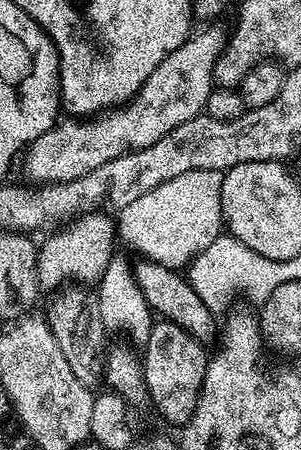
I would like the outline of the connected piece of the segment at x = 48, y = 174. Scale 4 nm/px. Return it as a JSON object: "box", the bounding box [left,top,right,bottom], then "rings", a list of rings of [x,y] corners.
{"box":[24,26,228,184],"rings":[[[206,26],[203,32],[195,31],[191,35],[189,40],[186,40],[182,45],[179,46],[172,54],[168,54],[168,58],[164,58],[164,62],[160,62],[160,66],[156,66],[156,70],[152,70],[152,74],[148,79],[142,83],[142,88],[134,95],[133,100],[129,100],[127,104],[123,104],[116,108],[111,108],[99,115],[92,116],[89,118],[62,118],[59,119],[58,123],[54,124],[44,134],[40,134],[40,138],[36,138],[28,145],[24,152],[24,160],[26,156],[26,172],[31,176],[31,181],[37,182],[38,184],[48,183],[68,183],[72,182],[76,178],[84,178],[84,174],[88,174],[92,170],[96,170],[100,166],[104,166],[104,162],[112,162],[112,158],[120,158],[120,154],[131,150],[137,150],[139,148],[147,148],[152,146],[152,142],[160,142],[160,138],[164,138],[164,134],[168,134],[172,130],[176,130],[176,126],[180,126],[184,122],[188,122],[192,118],[203,115],[206,103],[210,97],[210,93],[214,91],[216,85],[214,82],[214,67],[216,62],[222,56],[222,51],[226,49],[226,42],[228,39],[227,29],[214,28],[218,26]]]}

